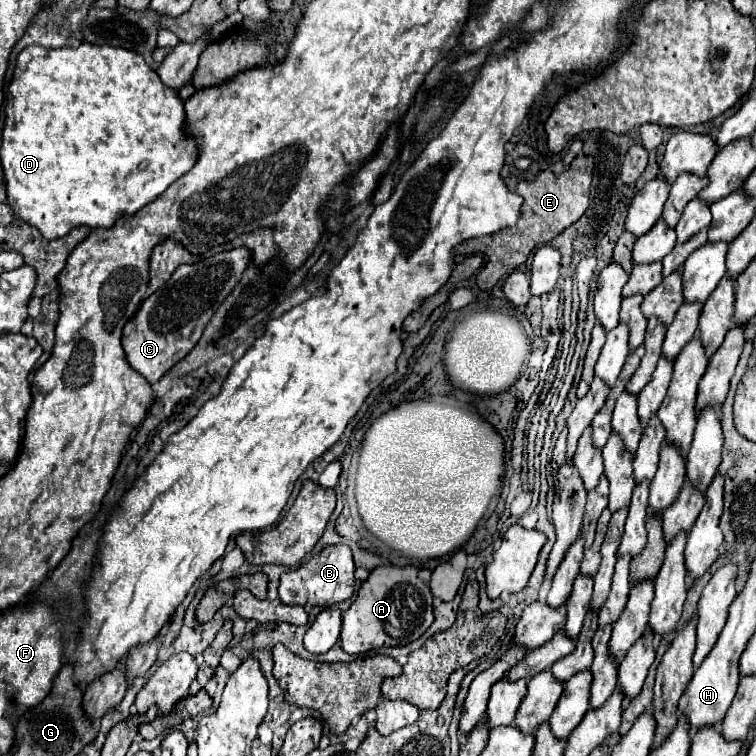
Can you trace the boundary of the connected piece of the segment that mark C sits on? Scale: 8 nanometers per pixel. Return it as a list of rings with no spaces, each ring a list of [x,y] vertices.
[[[238,247],[222,251],[210,261],[198,261],[192,265],[180,265],[162,289],[152,293],[136,311],[136,315],[124,325],[122,349],[128,365],[138,371],[148,383],[156,383],[166,371],[182,361],[202,337],[214,311],[232,293],[234,285],[242,279],[244,269],[250,263],[250,249]]]

